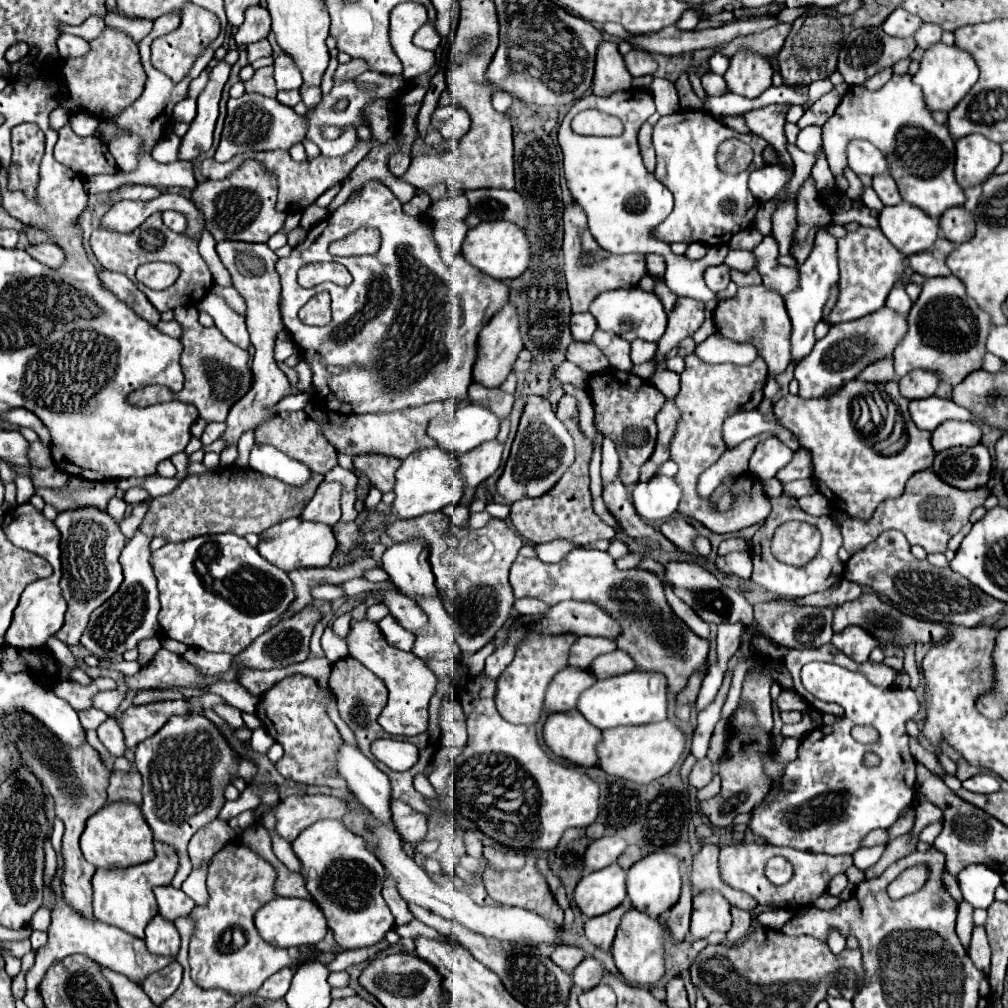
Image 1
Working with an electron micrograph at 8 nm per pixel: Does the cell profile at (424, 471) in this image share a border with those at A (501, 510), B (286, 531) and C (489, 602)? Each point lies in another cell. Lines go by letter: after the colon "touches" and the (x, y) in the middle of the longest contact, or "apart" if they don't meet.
A: apart
B: apart
C: touches (420, 515)

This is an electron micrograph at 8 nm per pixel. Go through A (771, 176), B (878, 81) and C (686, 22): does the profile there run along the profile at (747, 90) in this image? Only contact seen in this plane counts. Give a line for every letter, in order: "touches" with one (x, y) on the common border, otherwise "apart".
A: apart
B: apart
C: apart

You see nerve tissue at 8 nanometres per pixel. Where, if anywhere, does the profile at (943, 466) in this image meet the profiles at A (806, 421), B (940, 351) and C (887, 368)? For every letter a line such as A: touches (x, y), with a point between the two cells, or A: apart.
A: touches (933, 460)
B: apart
C: apart

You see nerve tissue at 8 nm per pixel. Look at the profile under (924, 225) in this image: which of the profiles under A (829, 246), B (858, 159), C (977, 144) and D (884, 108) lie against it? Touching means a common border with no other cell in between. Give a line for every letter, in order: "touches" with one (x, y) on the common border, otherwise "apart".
A: apart
B: apart
C: apart
D: touches (921, 208)

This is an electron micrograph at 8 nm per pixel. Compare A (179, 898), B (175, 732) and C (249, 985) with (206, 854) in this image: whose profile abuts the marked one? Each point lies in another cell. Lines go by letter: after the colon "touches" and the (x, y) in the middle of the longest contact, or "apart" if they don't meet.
A: apart
B: touches (191, 838)
C: touches (219, 850)

